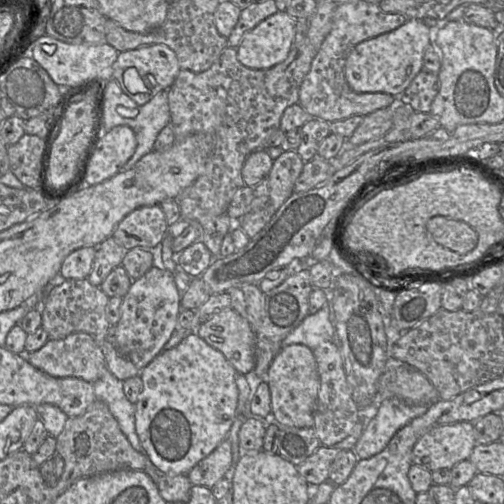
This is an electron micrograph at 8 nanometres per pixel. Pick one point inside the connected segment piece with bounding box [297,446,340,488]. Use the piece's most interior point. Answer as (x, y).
(315, 469)

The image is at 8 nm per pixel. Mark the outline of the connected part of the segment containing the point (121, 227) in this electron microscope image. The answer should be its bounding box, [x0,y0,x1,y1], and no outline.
[114,205,168,250]

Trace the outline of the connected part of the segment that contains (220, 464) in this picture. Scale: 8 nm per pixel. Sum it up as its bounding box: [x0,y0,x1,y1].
[187,439,232,488]

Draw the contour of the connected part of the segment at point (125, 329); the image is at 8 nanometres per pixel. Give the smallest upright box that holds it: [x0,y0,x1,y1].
[115,266,181,369]

